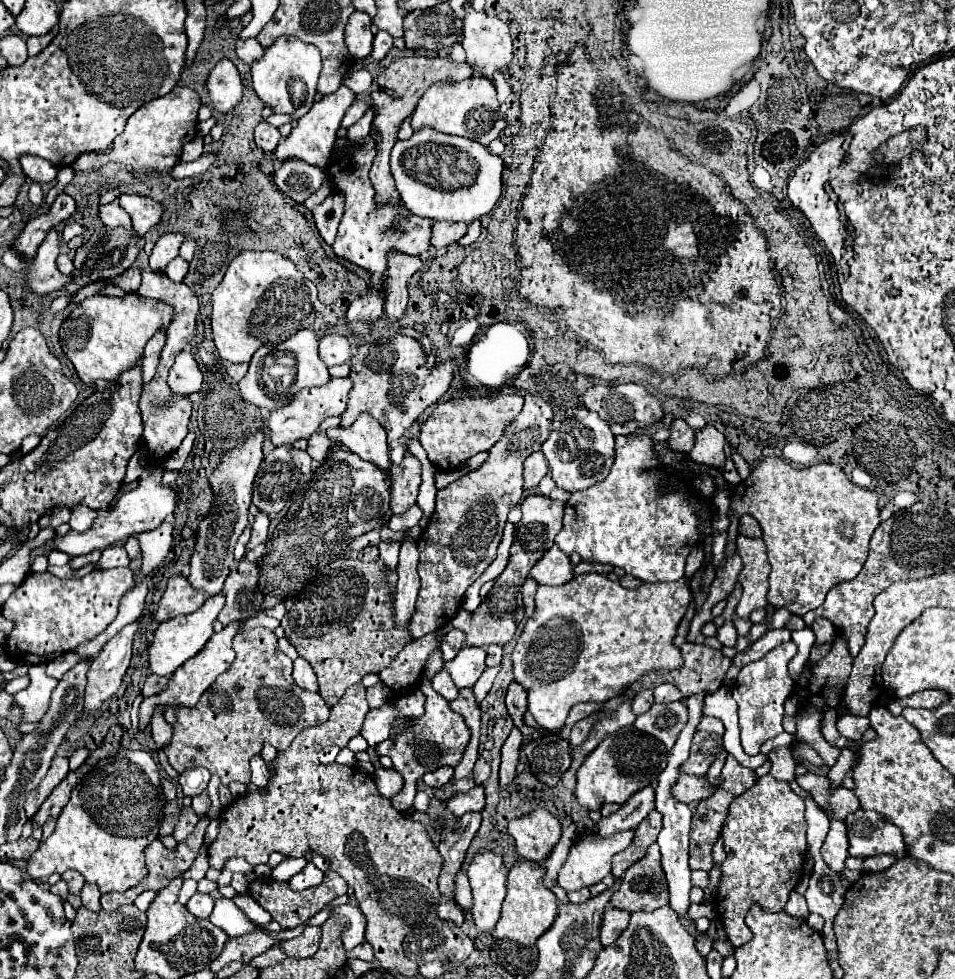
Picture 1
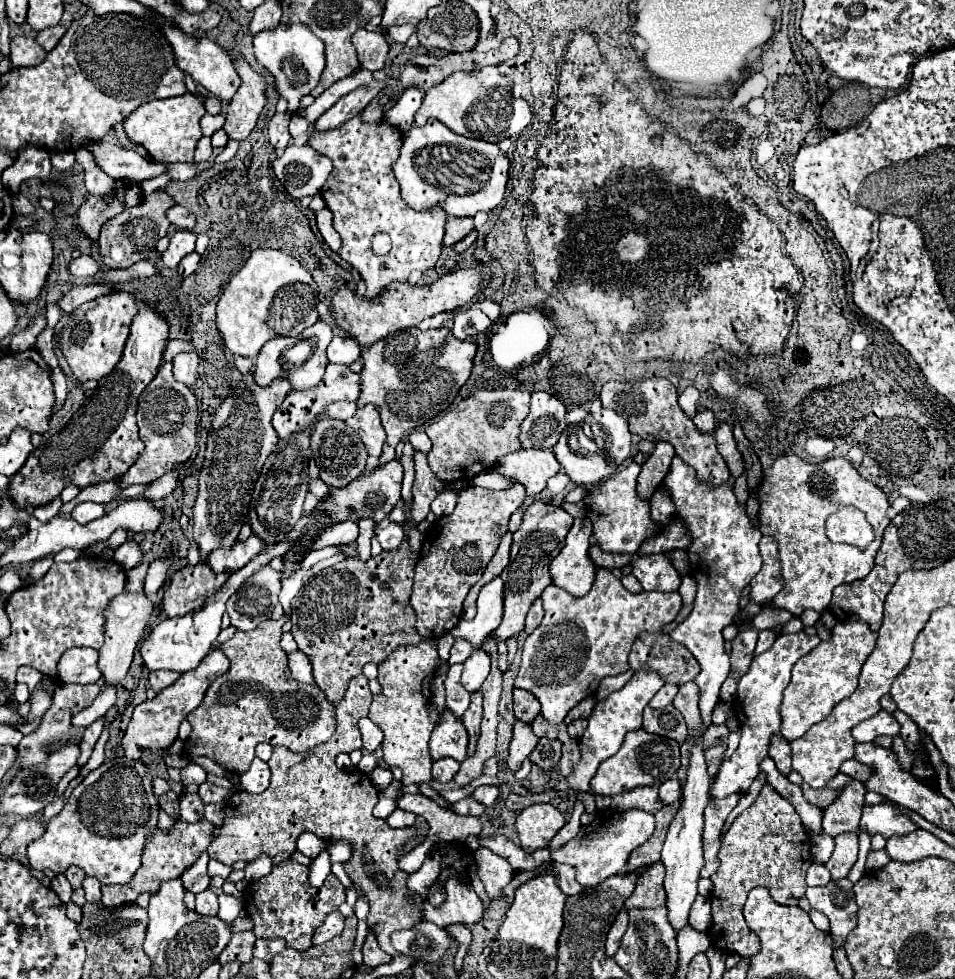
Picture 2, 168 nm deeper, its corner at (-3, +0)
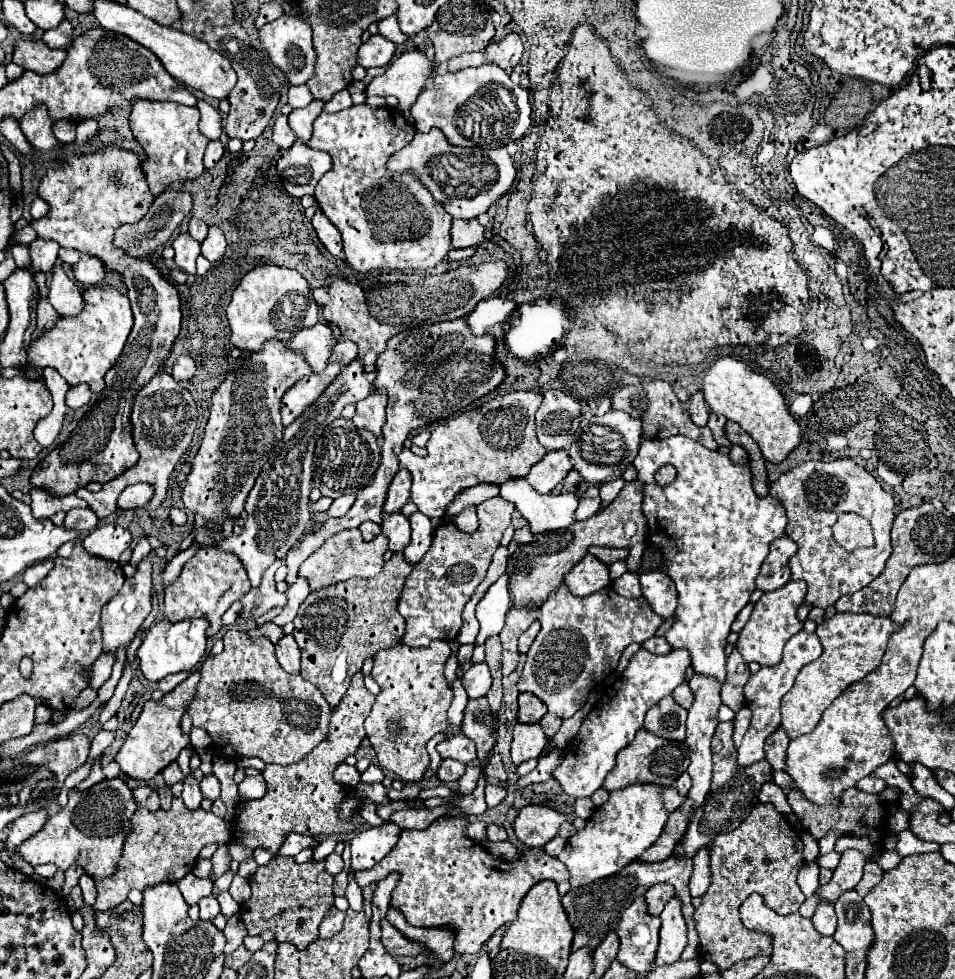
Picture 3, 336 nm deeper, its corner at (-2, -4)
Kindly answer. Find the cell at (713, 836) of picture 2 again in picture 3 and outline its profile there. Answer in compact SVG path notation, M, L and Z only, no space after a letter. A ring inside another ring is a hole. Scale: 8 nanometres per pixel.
M709 847L699 849L693 855L693 875L689 881L691 897L701 897L711 883L711 871L709 871Z

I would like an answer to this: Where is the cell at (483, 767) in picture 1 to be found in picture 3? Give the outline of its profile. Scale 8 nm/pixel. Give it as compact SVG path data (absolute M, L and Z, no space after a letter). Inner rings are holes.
M497 753L489 759L489 763L487 763L487 767L485 767L485 775L487 775L487 777L493 777L493 779L499 779L499 781L507 781L505 767L503 767L501 757L499 757Z

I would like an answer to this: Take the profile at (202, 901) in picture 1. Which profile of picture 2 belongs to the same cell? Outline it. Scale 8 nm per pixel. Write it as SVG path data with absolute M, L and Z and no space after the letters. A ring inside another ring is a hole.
M206 889L196 895L196 913L200 915L216 915L218 913L218 899L216 893Z

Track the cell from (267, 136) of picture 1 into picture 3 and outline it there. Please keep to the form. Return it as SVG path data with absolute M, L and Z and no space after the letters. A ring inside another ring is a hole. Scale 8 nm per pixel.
M279 115L275 119L275 125L273 125L273 141L275 141L275 145L279 145L279 149L287 151L295 143L295 139L297 137L291 133L291 129L287 125L287 117Z

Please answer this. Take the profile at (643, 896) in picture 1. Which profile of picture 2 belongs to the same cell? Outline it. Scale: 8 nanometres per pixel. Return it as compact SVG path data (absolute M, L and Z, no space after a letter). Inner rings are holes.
M658 861L650 865L650 869L644 871L644 875L640 875L634 893L626 899L626 909L662 907L666 903L666 891L664 891L662 881L664 881L664 865Z

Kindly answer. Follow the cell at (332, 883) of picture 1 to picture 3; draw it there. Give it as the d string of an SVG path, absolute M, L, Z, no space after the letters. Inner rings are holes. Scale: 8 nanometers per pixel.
M275 855L267 867L259 867L251 879L251 897L241 905L241 919L249 935L259 935L265 929L275 933L277 941L293 943L297 949L309 947L317 939L319 923L333 907L333 877L323 871L323 861L307 861L297 865L293 857Z

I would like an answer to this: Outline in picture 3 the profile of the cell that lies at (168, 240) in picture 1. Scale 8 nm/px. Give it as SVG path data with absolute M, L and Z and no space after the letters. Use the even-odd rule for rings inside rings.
M181 233L173 239L173 249L175 249L175 265L179 269L183 269L185 273L191 273L195 275L195 259L199 257L201 253L201 245L189 235L189 233Z

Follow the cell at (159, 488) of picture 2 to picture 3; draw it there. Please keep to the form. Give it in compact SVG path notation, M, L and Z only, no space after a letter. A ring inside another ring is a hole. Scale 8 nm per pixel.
M137 483L137 485L131 485L127 487L119 499L117 499L117 507L121 511L125 509L135 509L135 507L147 507L151 497L153 497L153 487L149 483Z

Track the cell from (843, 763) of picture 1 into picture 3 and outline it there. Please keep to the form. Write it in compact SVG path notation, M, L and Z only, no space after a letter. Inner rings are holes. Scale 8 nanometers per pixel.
M831 829L825 837L821 837L821 839L819 839L819 851L821 851L821 855L829 853L829 851L835 847L835 841L837 841L839 837L841 837L841 835L839 835L835 829Z

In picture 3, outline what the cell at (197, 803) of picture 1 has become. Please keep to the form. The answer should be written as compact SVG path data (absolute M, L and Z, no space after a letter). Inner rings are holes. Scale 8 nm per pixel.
M207 775L201 781L201 793L203 793L205 799L211 799L211 801L219 799L219 787L221 787L221 783L215 775Z

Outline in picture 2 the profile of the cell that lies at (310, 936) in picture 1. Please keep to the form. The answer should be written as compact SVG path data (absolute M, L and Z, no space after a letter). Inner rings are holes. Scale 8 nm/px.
M332 911L332 913L324 919L324 923L316 929L312 943L314 943L314 945L326 943L328 939L336 937L342 929L344 929L344 915L342 915L340 911Z

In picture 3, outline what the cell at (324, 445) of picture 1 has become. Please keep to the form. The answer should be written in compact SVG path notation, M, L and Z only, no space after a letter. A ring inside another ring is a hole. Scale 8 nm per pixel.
M339 417L327 425L323 435L317 441L313 457L313 483L315 487L331 499L341 495L355 495L359 487L365 487L379 465L381 449L377 439L369 431L359 431L351 421Z

